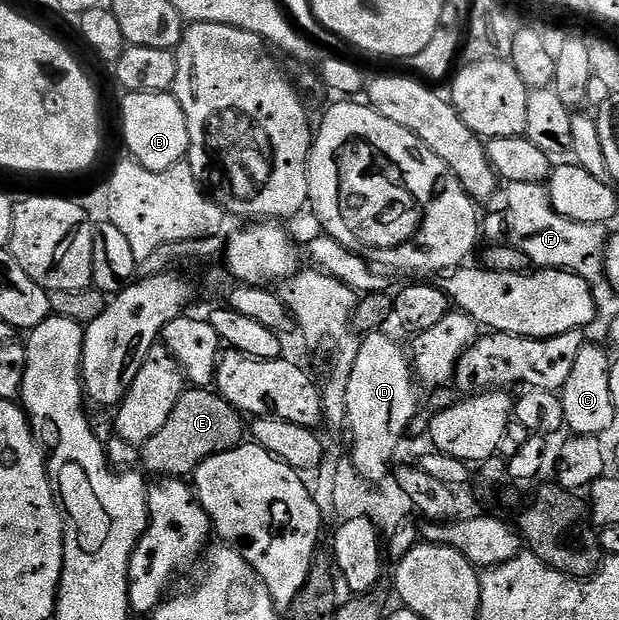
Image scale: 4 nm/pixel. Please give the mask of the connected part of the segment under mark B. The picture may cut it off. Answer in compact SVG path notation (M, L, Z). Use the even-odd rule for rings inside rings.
M131 92L124 98L126 100L121 104L121 128L125 131L128 155L147 170L156 172L182 163L189 154L189 131L183 106L179 106L177 97L168 92L159 94Z

